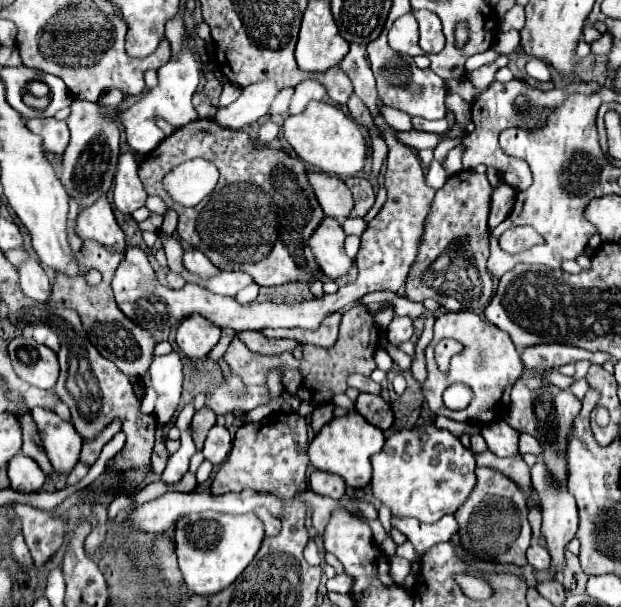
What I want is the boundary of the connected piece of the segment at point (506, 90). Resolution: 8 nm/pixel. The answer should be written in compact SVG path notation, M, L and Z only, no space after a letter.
M511 80L507 84L499 84L499 82L493 82L475 102L473 102L473 124L475 124L475 130L469 132L465 138L463 138L463 146L465 146L465 152L463 152L463 168L465 170L473 170L475 166L479 164L485 164L485 166L495 166L501 174L501 178L511 186L515 188L517 192L519 190L525 190L529 188L531 184L531 172L529 172L529 166L525 164L525 160L517 160L513 156L505 156L501 152L501 146L499 146L499 134L505 130L505 128L511 128L511 126L519 126L519 128L539 128L545 124L549 112L563 102L563 98L569 94L569 92L583 92L583 94L589 94L593 90L597 90L597 82L577 82L577 84L569 84L569 88L563 88L563 90L549 90L549 92L541 92L537 88L531 88L529 84L525 84L523 80Z

